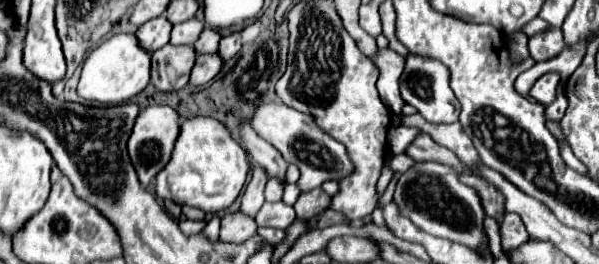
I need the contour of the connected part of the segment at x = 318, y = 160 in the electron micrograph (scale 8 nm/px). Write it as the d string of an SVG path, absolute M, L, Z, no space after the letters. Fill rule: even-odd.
M267 103L255 111L251 127L257 131L259 137L269 141L283 155L287 163L299 167L301 177L297 185L301 187L301 191L311 191L315 187L321 187L325 181L345 179L355 171L355 165L351 163L351 157L343 147L343 143L321 131L315 119L311 119L311 115L299 113L281 103Z

